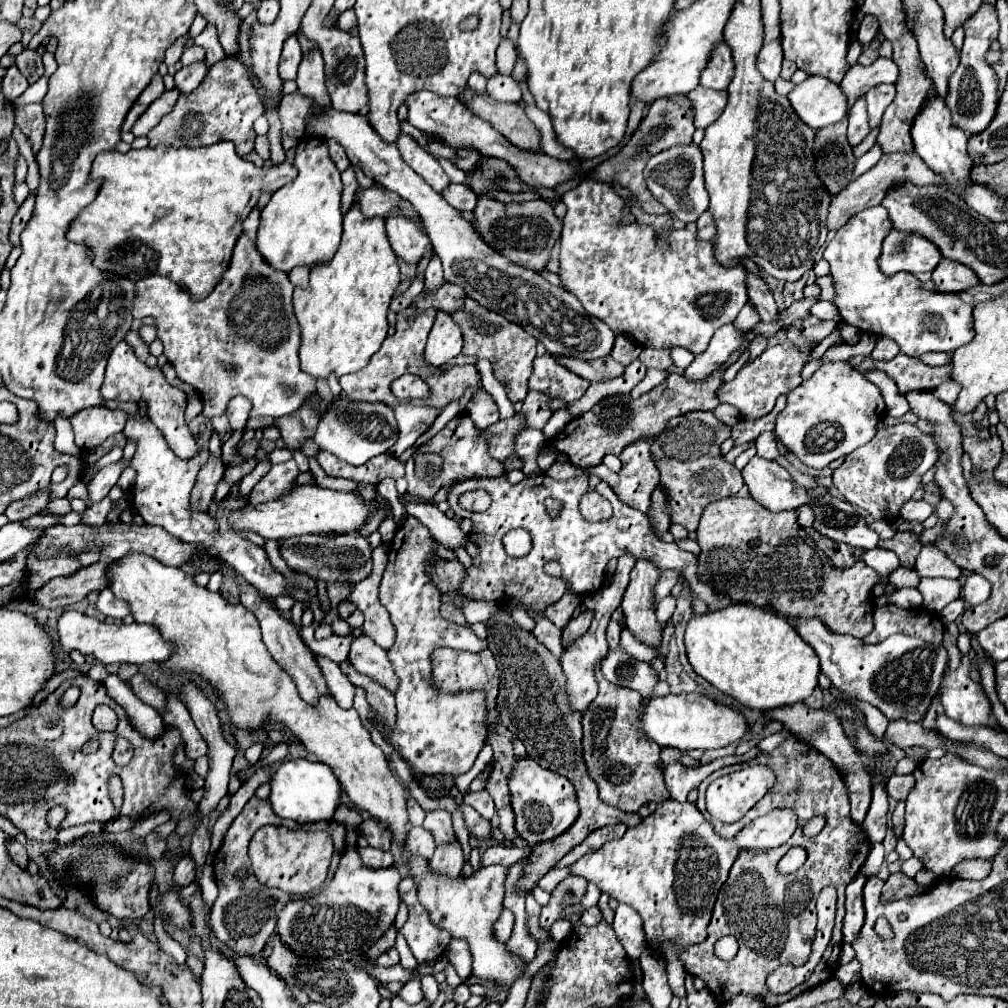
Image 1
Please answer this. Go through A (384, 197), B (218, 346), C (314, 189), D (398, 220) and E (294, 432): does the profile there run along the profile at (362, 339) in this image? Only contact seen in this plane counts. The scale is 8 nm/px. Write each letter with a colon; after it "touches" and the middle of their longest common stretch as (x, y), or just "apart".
A: touches (364, 215)
B: touches (300, 338)
C: touches (336, 249)
D: touches (388, 239)
E: apart

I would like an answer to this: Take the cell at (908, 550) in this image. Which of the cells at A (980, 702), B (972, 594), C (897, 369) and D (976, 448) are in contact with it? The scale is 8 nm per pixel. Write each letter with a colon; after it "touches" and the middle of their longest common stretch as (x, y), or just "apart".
A: apart
B: apart
C: apart
D: apart

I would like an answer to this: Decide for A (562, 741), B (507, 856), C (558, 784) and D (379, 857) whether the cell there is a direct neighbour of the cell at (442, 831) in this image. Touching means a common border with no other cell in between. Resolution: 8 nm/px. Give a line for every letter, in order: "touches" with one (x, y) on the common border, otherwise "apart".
A: apart
B: apart
C: apart
D: apart

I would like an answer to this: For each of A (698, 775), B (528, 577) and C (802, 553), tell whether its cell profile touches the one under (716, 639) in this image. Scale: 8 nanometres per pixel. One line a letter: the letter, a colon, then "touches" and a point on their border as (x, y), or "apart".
A: apart
B: touches (721, 608)
C: touches (766, 608)

